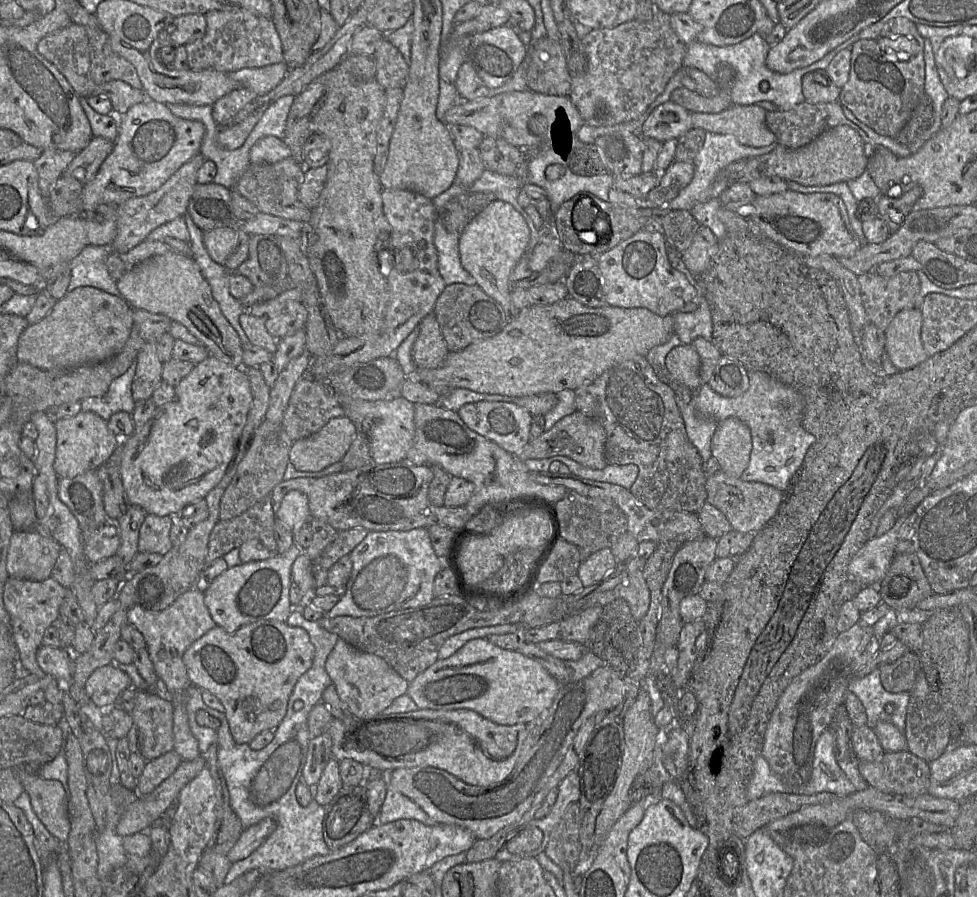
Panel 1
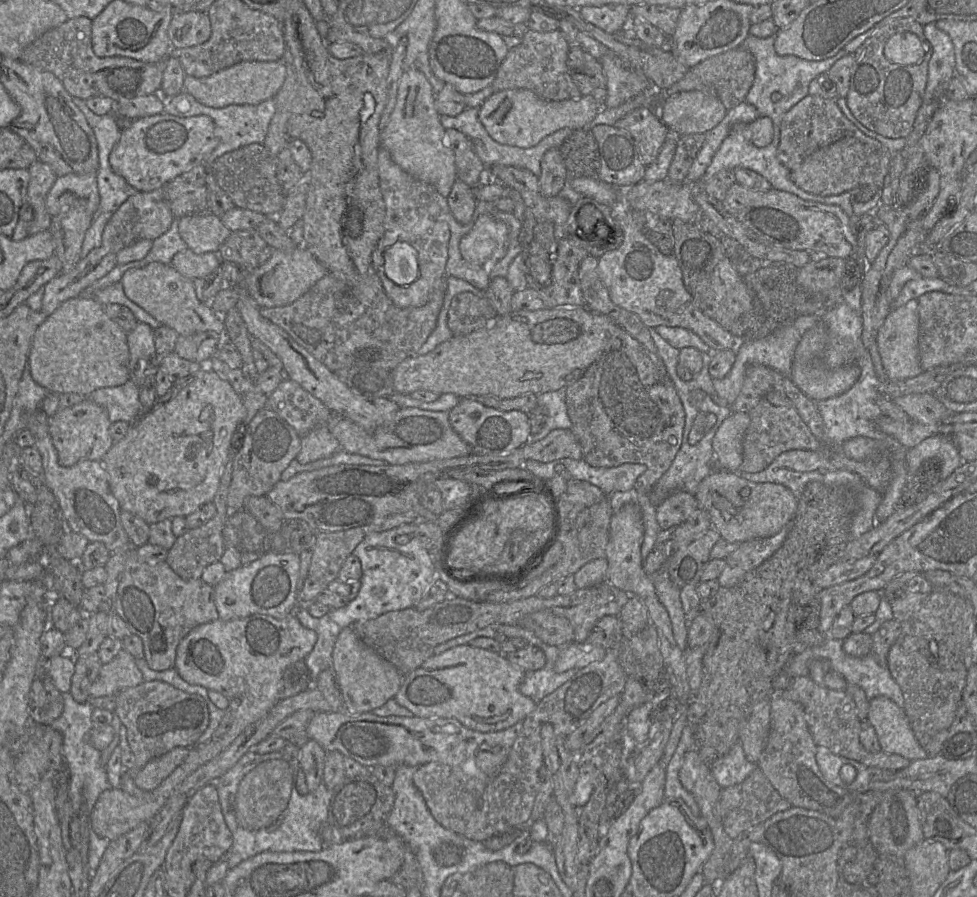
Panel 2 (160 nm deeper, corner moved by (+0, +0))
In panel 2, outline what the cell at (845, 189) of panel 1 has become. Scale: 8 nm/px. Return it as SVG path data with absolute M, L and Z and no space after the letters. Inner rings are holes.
M729 134L721 143L719 149L712 158L710 165L707 167L702 179L708 180L723 170L734 170L736 168L745 168L752 170L763 176L772 186L773 189L789 192L807 201L819 202L827 205L839 206L848 217L852 220L855 218L852 207L851 192L844 192L839 195L820 196L806 192L799 188L791 179L791 171L787 169L778 159L777 150L780 143L780 136L774 136L770 144L765 147L756 147L750 141L746 140L740 134Z

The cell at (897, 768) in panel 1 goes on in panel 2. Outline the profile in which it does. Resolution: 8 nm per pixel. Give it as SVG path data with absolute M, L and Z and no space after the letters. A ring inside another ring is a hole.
M808 675L808 676L799 676L799 677L794 678L792 683L782 693L773 693L773 694L782 694L785 698L793 700L795 702L798 702L803 706L804 713L805 713L805 718L806 718L809 730L810 730L810 732L812 734L812 737L813 737L817 746L823 746L823 747L829 749L832 753L834 753L836 755L855 760L855 761L857 761L859 763L862 763L862 764L864 764L866 766L869 766L869 767L876 767L876 768L880 768L880 769L884 769L884 770L898 771L898 770L902 770L902 769L904 769L904 768L906 768L910 765L911 761L908 760L907 758L904 758L904 757L900 756L900 755L887 754L883 751L880 751L880 752L877 752L877 753L871 753L863 747L863 745L860 742L860 730L861 730L861 722L862 721L858 717L857 708L856 708L856 705L855 705L855 702L854 702L853 698L851 697L851 695L849 693L846 692L846 690L845 691L840 691L840 690L832 690L832 689L826 688L824 686L821 686L821 685L817 684Z

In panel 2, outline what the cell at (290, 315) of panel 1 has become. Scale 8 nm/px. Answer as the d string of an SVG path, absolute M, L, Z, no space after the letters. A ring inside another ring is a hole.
M373 267L358 279L339 279L327 273L305 294L291 304L273 308L260 308L260 314L281 327L296 343L305 348L331 372L351 366L370 366L393 370L407 357L417 355L420 347L437 325L447 290L446 277L438 280L428 301L420 307L399 308L386 295Z

